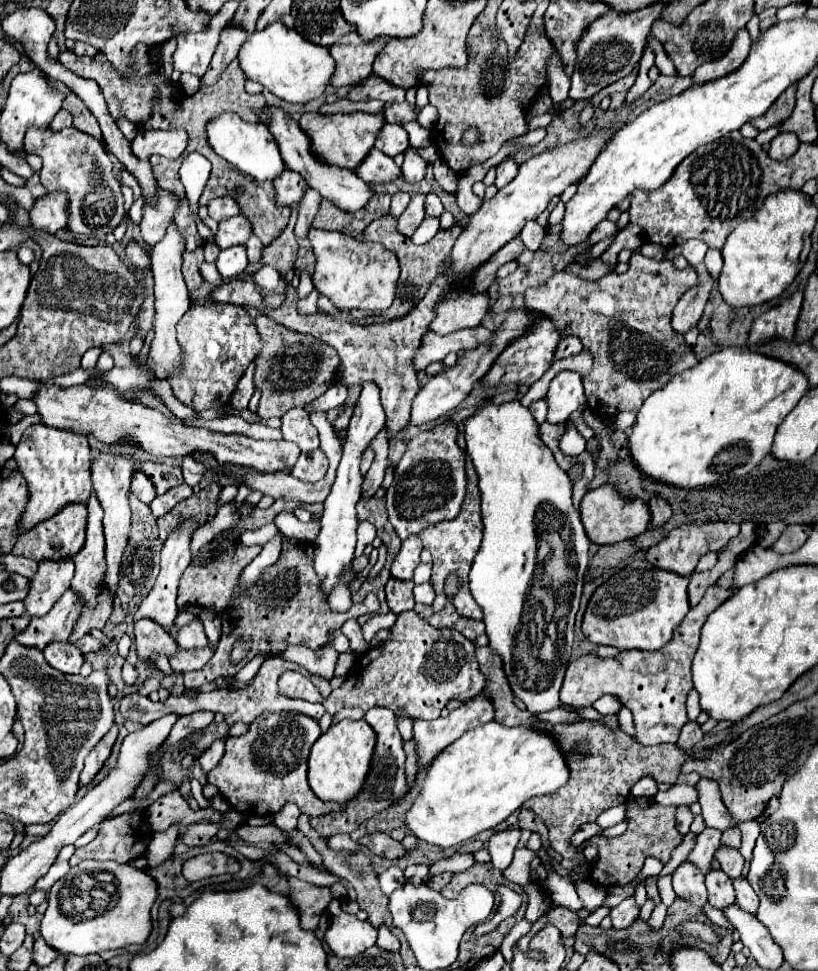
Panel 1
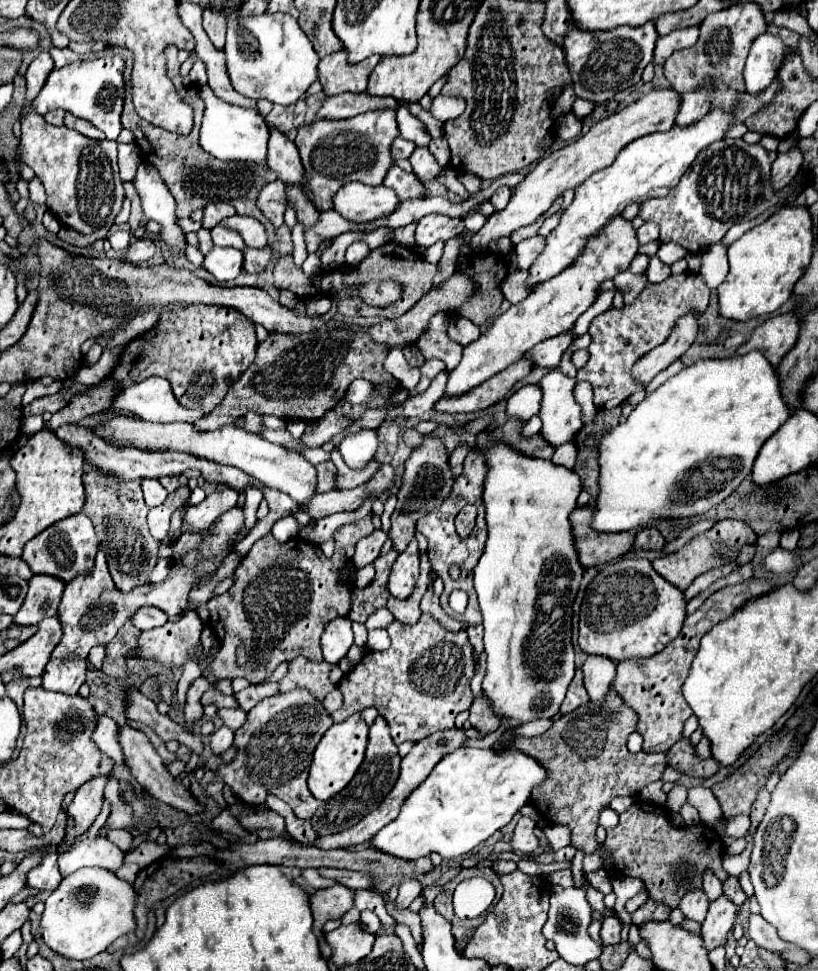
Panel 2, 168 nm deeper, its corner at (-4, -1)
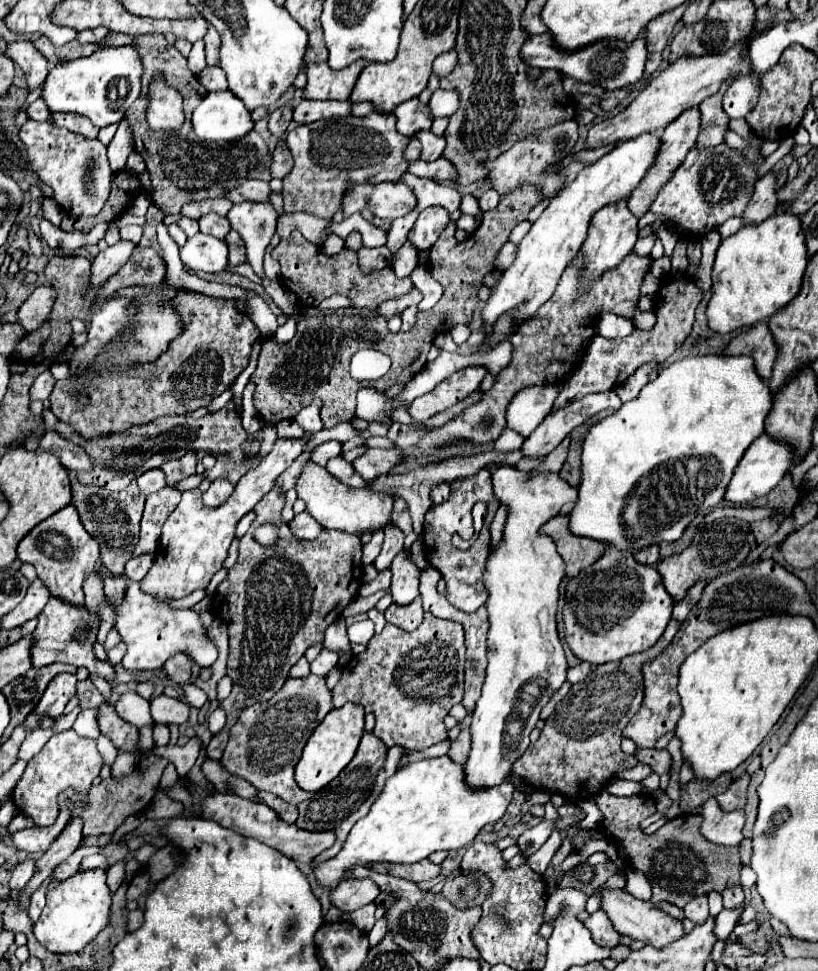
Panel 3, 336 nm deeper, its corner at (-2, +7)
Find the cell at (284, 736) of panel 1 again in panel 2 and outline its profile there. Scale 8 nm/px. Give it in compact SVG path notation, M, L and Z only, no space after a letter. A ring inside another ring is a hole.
M293 689L283 695L267 697L247 713L245 725L235 731L237 755L233 761L221 763L215 777L229 785L235 797L245 805L265 805L267 797L275 795L289 803L297 817L309 819L325 803L311 795L307 787L307 773L313 751L331 725L333 719L307 689ZM289 761L295 763L295 769L287 769L293 765Z

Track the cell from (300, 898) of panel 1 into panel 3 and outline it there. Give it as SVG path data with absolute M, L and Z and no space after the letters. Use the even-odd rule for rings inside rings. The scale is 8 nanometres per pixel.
M345 879L331 891L331 903L341 911L355 911L367 903L373 903L379 895L379 887L373 879Z

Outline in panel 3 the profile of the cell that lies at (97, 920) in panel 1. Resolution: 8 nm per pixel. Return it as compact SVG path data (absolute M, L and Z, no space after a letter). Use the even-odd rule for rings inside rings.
M93 869L85 873L75 873L73 877L57 883L47 891L47 905L33 927L37 941L51 953L67 955L81 951L95 935L109 923L111 893L105 883L105 871Z

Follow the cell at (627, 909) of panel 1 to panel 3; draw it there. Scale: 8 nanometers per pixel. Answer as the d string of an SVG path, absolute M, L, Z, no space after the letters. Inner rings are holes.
M601 909L595 911L593 915L589 915L589 919L583 925L591 931L591 935L595 937L595 943L599 943L601 947L613 949L619 945L619 933L613 929L605 911L601 911Z

